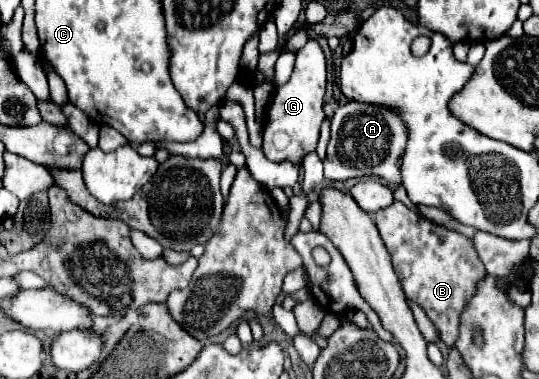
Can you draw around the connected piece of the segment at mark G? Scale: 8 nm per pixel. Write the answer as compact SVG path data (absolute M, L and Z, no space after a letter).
M307 42L295 60L293 74L287 84L277 86L273 100L267 110L263 124L263 152L271 162L293 162L301 164L303 156L313 152L319 142L319 128L325 118L323 96L325 96L325 54L317 42Z

